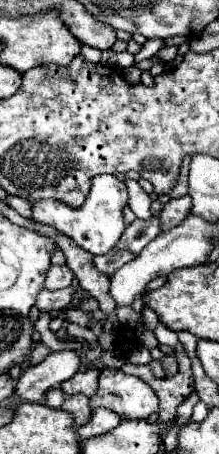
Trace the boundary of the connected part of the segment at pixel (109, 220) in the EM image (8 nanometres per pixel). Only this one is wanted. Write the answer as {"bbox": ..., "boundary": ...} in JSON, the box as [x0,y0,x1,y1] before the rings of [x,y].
{"bbox":[31,175,127,255],"boundary":[[[101,175],[93,179],[91,191],[81,207],[69,207],[63,201],[55,201],[55,199],[41,199],[31,203],[31,209],[33,209],[31,219],[35,223],[49,225],[55,231],[67,235],[77,247],[85,249],[91,255],[105,255],[117,245],[119,237],[125,231],[125,221],[123,221],[125,205],[127,205],[125,183],[113,175]]]}

